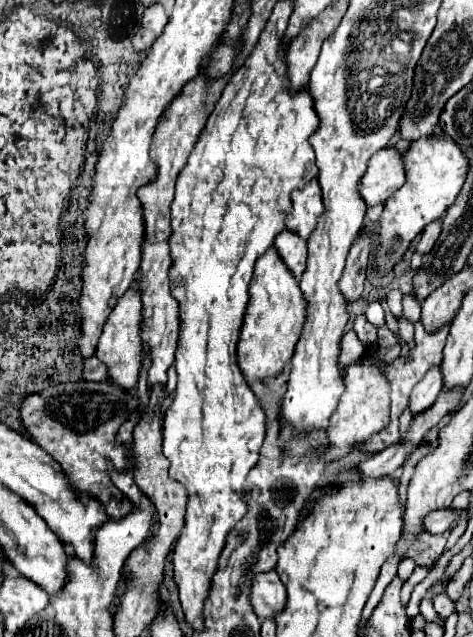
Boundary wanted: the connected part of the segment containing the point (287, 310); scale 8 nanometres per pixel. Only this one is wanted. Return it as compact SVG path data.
M269 247L255 263L253 279L249 283L249 305L237 343L237 361L247 381L277 377L283 371L299 341L305 323L305 309L307 303L303 303L293 273L281 261L277 249Z

